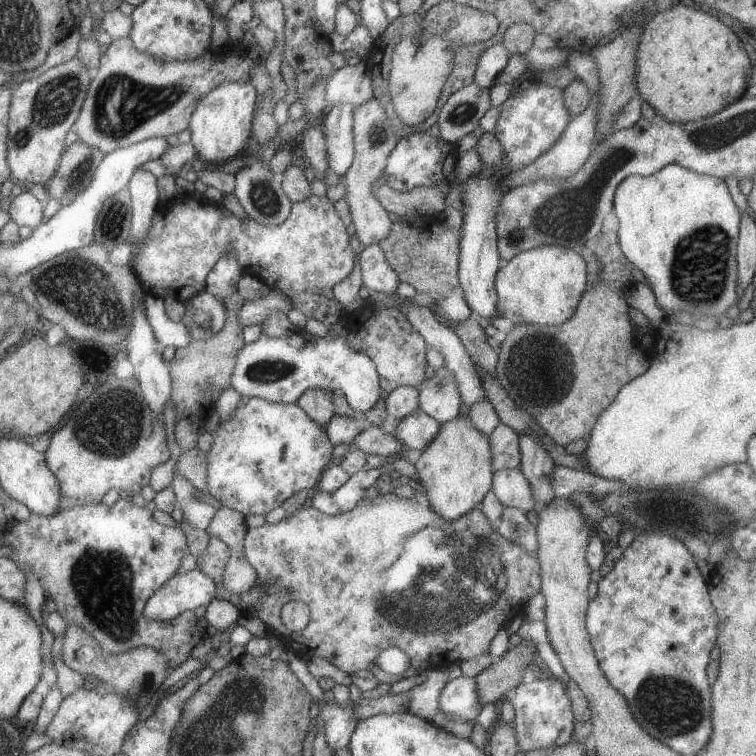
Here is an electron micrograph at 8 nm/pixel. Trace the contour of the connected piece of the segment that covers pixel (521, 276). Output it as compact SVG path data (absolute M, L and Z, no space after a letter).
M559 245L535 247L502 263L494 280L499 317L514 325L555 326L573 316L586 288L585 261Z

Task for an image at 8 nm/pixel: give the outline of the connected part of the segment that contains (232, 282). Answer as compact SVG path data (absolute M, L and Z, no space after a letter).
M225 252L205 277L204 290L214 297L227 298L238 290L238 280L242 273L233 254Z

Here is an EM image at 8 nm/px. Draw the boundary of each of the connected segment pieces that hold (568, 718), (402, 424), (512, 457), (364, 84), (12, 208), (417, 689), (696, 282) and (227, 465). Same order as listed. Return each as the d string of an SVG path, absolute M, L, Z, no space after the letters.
M541 675L532 682L518 684L509 694L509 699L514 710L512 727L519 752L525 754L533 749L565 746L569 742L574 716L567 689L560 679Z
M417 409L413 414L401 418L395 422L395 438L405 444L407 448L423 450L439 432L440 423L433 417L427 416L424 412Z
M497 424L490 434L491 470L517 468L520 466L519 436L509 426Z
M361 59L355 65L347 65L333 71L325 84L325 111L337 104L347 103L352 107L367 102L374 96L367 60Z
M23 189L21 193L10 199L7 210L9 220L17 226L28 226L34 229L43 218L44 202L38 200L29 191Z
M428 669L423 683L415 685L403 696L407 698L407 711L416 714L419 718L433 718L438 711L438 694L447 682L447 672L439 672L439 669Z
M670 164L649 176L629 175L613 195L613 210L618 218L617 238L626 260L643 273L655 295L657 306L668 319L677 312L721 318L737 302L737 241L740 212L724 179Z
M240 396L233 414L226 422L219 423L211 434L211 447L205 452L206 492L223 507L233 509L243 516L265 515L297 491L307 490L312 493L322 471L334 461L331 456L333 446L325 429L315 424L296 403L277 404L260 398Z

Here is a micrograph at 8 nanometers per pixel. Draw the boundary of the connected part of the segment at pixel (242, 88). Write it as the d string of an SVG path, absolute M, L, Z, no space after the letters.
M222 82L197 102L188 128L196 158L205 164L222 165L242 154L241 150L251 136L255 97L255 88L249 82Z

